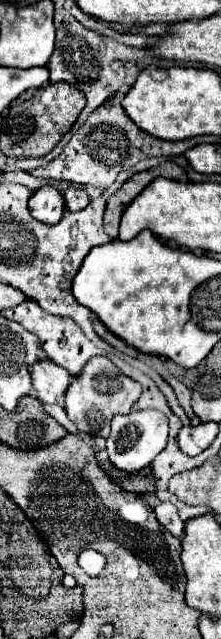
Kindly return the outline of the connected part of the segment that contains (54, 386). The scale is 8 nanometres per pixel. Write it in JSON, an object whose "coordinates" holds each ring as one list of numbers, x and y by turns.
{"coordinates":[[40,359,36,363,32,363,30,367,30,375,32,375,32,385,36,389,36,397,44,403,44,405,54,405,58,397,62,397,70,385,70,373,52,363,50,359]]}

